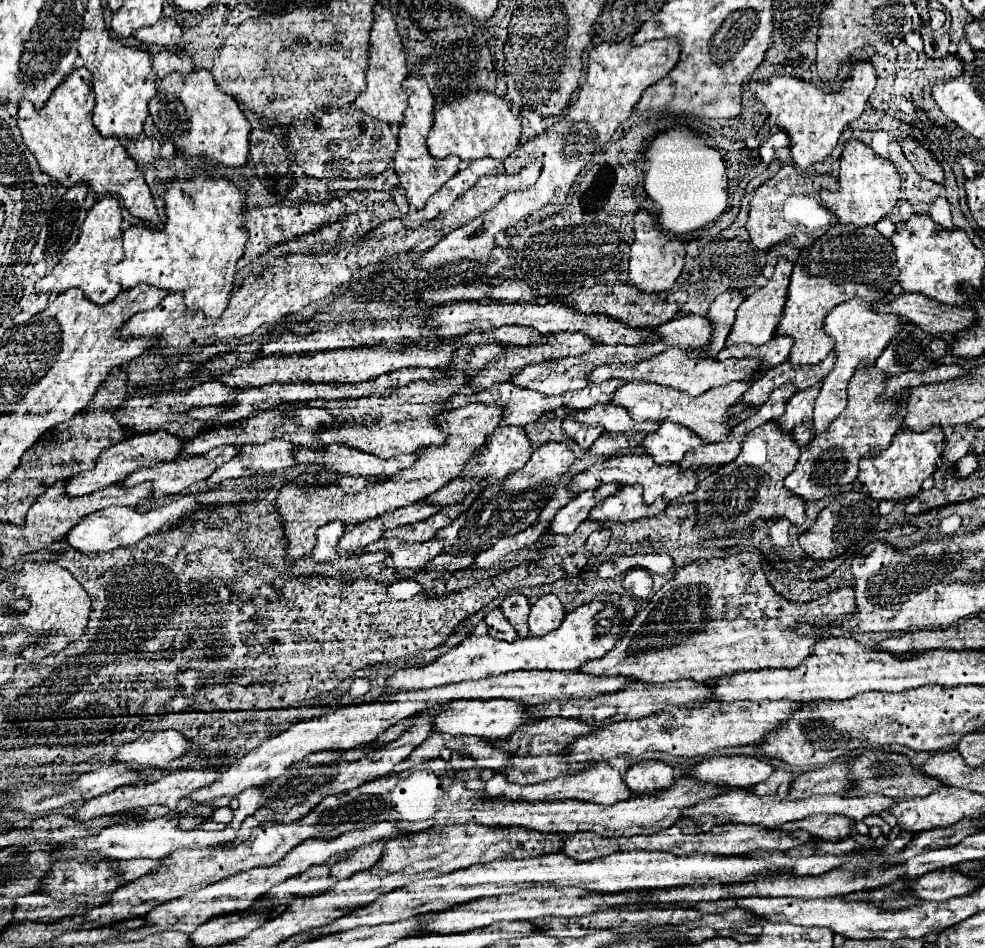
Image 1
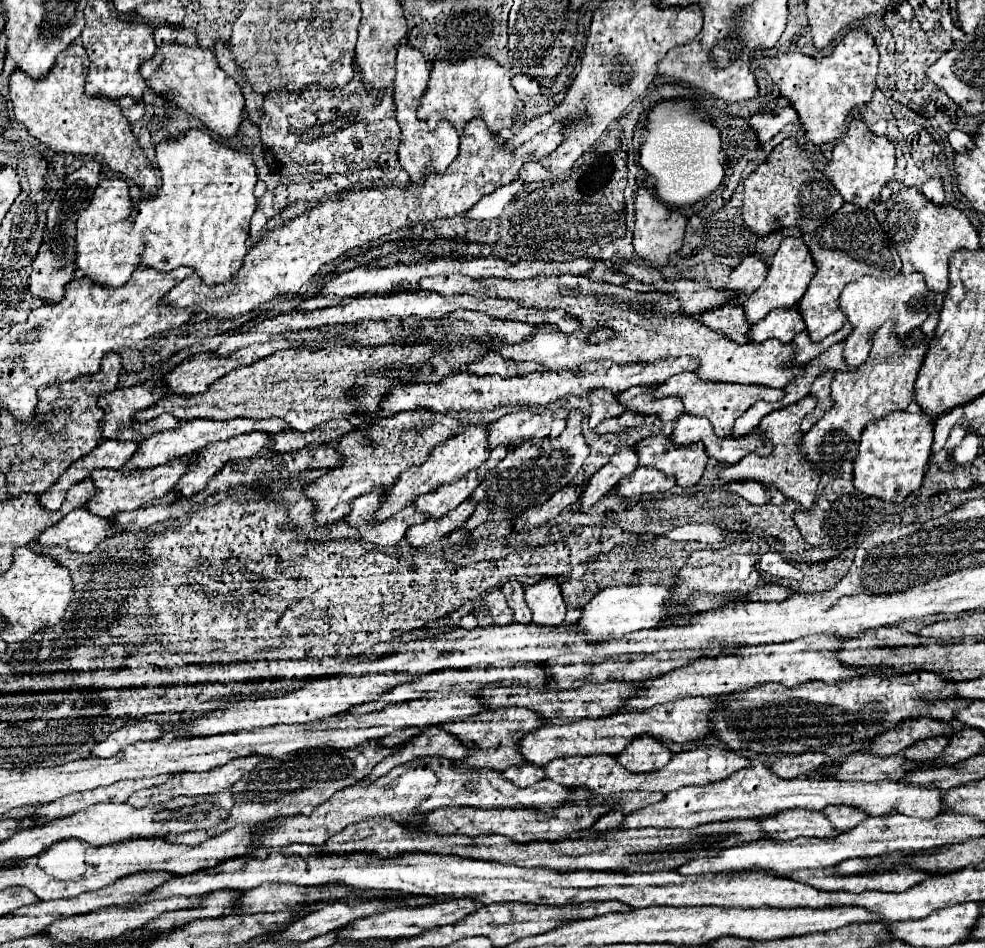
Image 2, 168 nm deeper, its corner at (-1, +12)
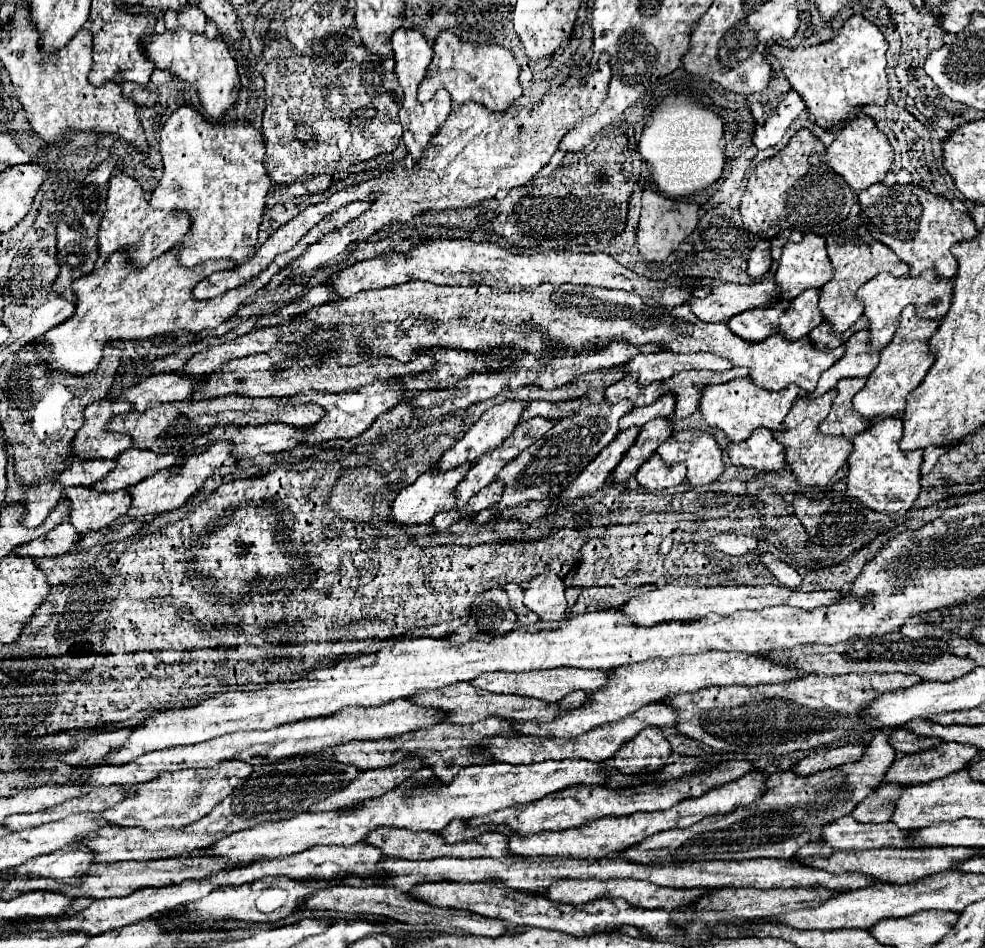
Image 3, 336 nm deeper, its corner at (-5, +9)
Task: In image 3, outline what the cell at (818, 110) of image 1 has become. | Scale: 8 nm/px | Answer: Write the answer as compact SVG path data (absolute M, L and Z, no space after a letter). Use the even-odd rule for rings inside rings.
M863 15L849 17L839 33L821 45L787 49L781 45L772 48L774 56L783 63L783 73L791 87L805 99L809 117L823 129L833 129L851 115L855 107L869 103L885 105L889 99L885 53L887 41L883 33Z

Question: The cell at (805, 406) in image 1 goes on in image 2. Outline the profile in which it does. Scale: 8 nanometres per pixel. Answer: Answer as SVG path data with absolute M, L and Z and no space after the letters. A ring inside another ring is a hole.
M823 372L821 376L817 376L817 380L813 382L811 386L811 396L817 400L817 406L815 410L811 412L811 420L803 420L801 424L801 432L807 432L823 414L825 410L831 408L831 398L829 398L829 386L831 386L831 374L829 372Z

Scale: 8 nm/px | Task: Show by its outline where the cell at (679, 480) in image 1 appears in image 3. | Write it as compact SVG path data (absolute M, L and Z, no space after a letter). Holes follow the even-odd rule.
M679 431L657 447L657 455L667 463L685 463L687 481L695 487L715 481L723 471L723 449L709 431Z

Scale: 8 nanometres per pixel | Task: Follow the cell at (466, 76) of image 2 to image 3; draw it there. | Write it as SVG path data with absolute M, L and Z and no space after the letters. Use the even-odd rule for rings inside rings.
M445 29L437 35L433 45L433 59L427 67L427 75L419 85L419 99L429 101L439 87L451 93L453 103L461 105L469 99L483 103L491 111L505 111L521 95L521 85L517 81L519 65L511 49L503 45L477 45L461 41L453 31Z

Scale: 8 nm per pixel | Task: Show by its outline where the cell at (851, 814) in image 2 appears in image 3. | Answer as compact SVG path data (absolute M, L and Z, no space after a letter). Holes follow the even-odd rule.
M883 781L881 787L877 787L875 793L865 797L857 805L857 809L851 813L853 819L859 823L885 823L893 815L893 803L897 803L897 795L901 795L903 785L895 785L889 781Z

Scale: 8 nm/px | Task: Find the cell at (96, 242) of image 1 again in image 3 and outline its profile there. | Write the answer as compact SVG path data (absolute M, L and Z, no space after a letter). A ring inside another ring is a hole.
M125 173L111 177L109 181L109 197L107 211L99 229L99 255L101 259L109 259L115 251L129 251L127 255L139 265L147 265L151 259L167 253L175 245L181 243L183 235L189 231L191 219L185 211L165 211L153 209L149 205L149 195L143 191L141 183Z

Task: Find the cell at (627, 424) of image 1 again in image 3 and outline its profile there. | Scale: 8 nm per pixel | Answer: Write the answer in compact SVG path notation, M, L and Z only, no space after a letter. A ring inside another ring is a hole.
M733 367L723 373L713 373L713 371L683 371L677 373L675 377L667 379L661 383L663 391L675 391L677 395L677 407L673 419L683 419L689 417L699 409L701 401L701 387L709 387L715 383L729 383L733 379L747 377L749 371L745 367Z

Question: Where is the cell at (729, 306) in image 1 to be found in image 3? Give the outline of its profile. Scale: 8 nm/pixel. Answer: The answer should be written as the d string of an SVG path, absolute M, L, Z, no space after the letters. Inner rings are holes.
M761 239L757 247L751 251L751 257L747 261L747 273L751 279L759 279L769 271L771 261L773 261L769 249L771 249L771 243L767 239Z

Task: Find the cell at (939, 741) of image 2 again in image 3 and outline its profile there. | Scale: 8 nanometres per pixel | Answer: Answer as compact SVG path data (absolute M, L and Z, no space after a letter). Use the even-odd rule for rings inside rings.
M897 727L895 733L889 735L889 743L893 743L893 749L905 755L911 753L921 753L937 747L941 741L939 739L929 739L929 737L917 737L913 731L905 731L905 727Z

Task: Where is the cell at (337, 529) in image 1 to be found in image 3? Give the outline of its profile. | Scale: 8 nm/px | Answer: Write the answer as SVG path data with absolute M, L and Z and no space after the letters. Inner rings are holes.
M457 467L457 471L445 471L445 475L421 475L413 485L399 491L391 517L395 523L415 525L429 523L439 511L453 509L453 491L467 471L469 467Z

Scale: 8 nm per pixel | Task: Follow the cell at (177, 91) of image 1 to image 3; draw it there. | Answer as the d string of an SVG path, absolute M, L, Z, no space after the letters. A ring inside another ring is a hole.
M185 29L165 31L161 35L153 33L147 39L145 53L157 67L169 69L179 79L193 83L199 91L201 105L203 105L203 109L207 111L209 117L219 119L237 101L237 93L239 93L237 61L233 57L233 51L225 43L223 35L217 35L217 37L209 39L203 33L191 33L191 31L185 31Z

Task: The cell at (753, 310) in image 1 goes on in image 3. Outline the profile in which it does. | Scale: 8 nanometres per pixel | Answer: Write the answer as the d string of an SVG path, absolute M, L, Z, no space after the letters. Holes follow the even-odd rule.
M807 233L801 243L785 243L783 255L779 259L779 269L775 273L775 283L781 289L781 297L787 301L795 299L799 293L803 293L809 287L823 287L833 277L833 267L827 257L825 237Z

